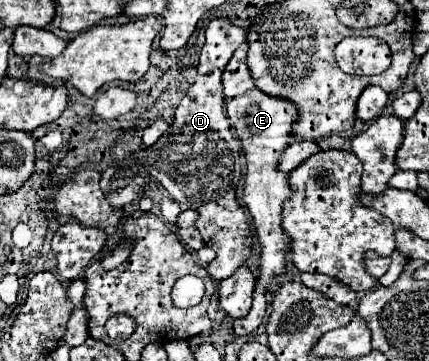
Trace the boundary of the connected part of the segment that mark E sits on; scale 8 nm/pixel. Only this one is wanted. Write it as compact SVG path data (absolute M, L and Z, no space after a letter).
M253 88L229 100L227 116L231 118L237 130L237 136L241 140L241 146L245 150L245 156L247 156L247 178L243 186L243 204L251 212L251 218L253 218L253 224L257 228L259 242L263 248L261 266L259 266L261 276L255 286L253 306L245 318L239 318L233 322L235 336L249 336L263 322L265 308L267 308L267 302L265 302L267 286L273 282L273 278L277 278L277 274L285 270L285 254L289 250L289 236L281 228L281 210L283 210L283 202L291 194L291 188L289 188L287 174L277 172L277 158L281 156L281 150L285 150L285 146L289 146L289 142L293 140L291 128L297 118L297 110L293 102L283 100L283 98L269 98L267 94L261 94L257 88Z

